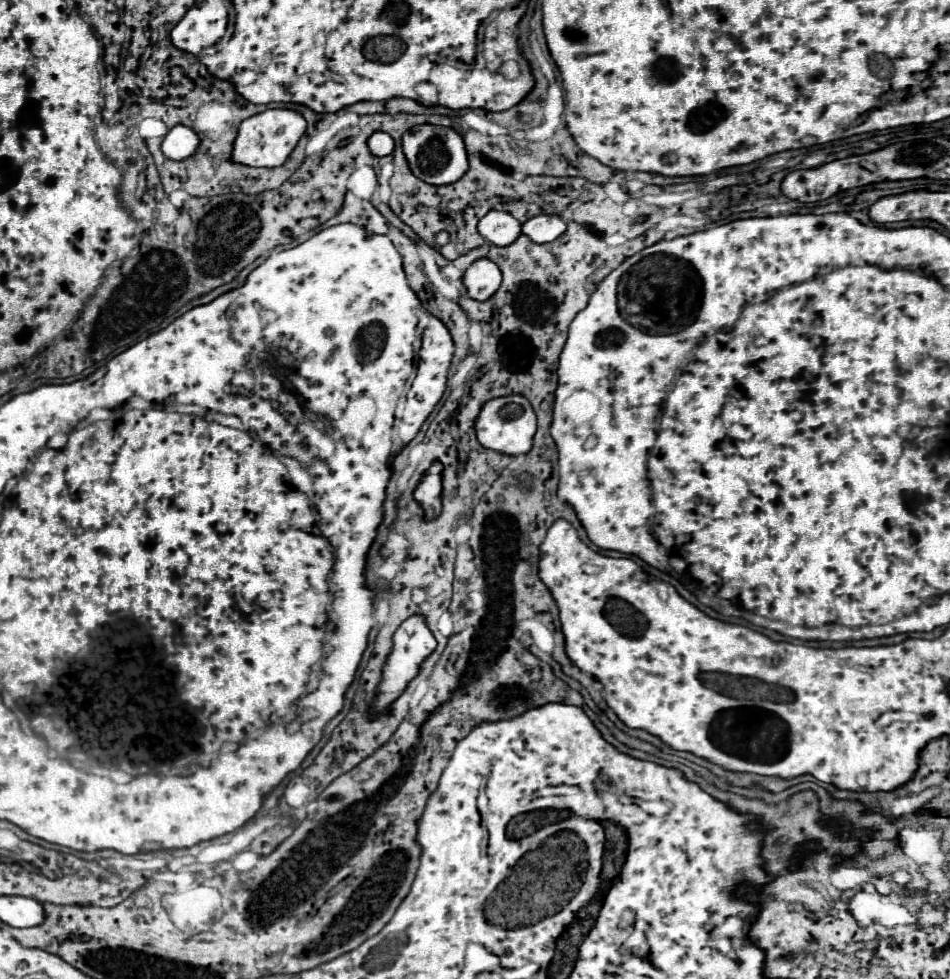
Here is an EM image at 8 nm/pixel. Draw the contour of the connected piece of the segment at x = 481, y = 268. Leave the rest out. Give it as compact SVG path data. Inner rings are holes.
M481 257L465 271L463 285L471 299L487 301L501 285L501 271L491 259Z

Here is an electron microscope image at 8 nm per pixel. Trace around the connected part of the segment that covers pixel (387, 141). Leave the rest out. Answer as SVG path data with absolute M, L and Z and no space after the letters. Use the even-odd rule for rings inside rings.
M377 131L377 133L371 135L371 139L369 139L369 149L371 149L371 153L377 155L377 157L391 155L391 153L393 153L393 147L395 147L395 143L393 143L391 135L387 135L387 133L383 133L383 131Z

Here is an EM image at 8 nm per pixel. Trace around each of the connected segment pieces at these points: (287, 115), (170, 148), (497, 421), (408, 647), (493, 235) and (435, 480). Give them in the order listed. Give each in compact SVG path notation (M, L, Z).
M267 109L245 119L239 127L239 135L233 147L233 159L249 167L279 167L287 161L299 139L305 135L307 121L293 109Z
M175 125L163 139L161 151L165 153L167 159L173 161L183 161L189 159L191 155L197 153L199 147L199 135L185 125Z
M507 395L491 399L483 405L483 411L475 423L477 439L483 447L501 451L505 455L523 455L533 447L533 437L537 431L537 417L531 403L523 395Z
M411 615L407 617L399 629L393 635L393 651L389 653L383 671L381 671L381 681L377 685L377 693L375 693L375 701L373 701L373 711L377 713L389 713L389 705L401 697L401 693L407 689L409 681L419 673L421 663L435 651L437 647L437 639L433 637L433 633L427 627L427 621L423 615Z
M489 211L479 221L479 233L493 245L511 245L521 235L521 223L507 211Z
M433 461L413 491L413 499L423 509L425 521L435 519L441 513L441 491L443 491L441 473L443 473L443 465L439 461Z

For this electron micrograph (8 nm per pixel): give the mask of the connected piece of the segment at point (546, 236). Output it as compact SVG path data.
M537 215L523 223L523 233L535 243L549 243L565 233L567 223L559 215Z

